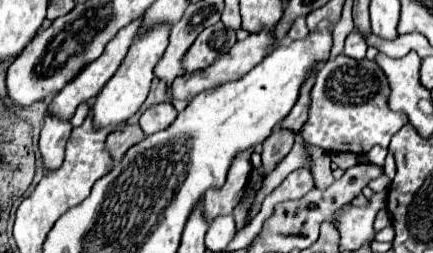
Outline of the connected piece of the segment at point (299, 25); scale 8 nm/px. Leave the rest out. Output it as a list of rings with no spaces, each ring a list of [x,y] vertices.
[[[296,19],[294,21],[294,25],[292,25],[292,29],[290,29],[290,33],[288,33],[288,41],[298,41],[298,39],[302,39],[302,37],[306,37],[310,31],[308,31],[308,27],[306,27],[306,19]]]

